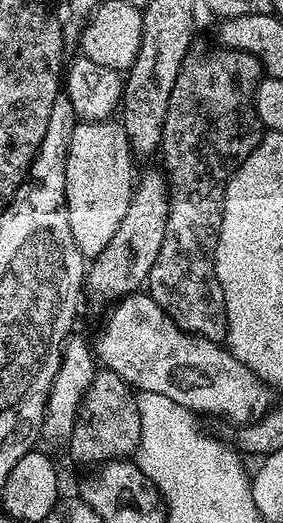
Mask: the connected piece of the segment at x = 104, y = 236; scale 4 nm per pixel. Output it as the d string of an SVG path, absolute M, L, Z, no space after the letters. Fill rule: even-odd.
M85 133L71 135L71 147L67 147L67 223L71 227L71 239L86 259L92 259L111 243L127 207L135 184L133 161L135 154L129 145L129 136L117 133Z

